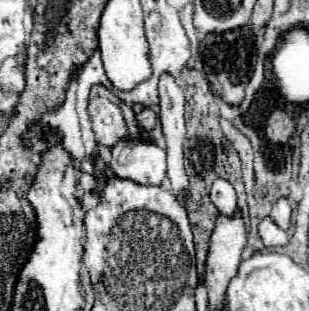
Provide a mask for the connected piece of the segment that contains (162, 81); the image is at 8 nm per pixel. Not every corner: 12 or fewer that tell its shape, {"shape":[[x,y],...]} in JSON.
{"shape":[[171,74],[159,78],[159,118],[167,178],[175,196],[189,188],[183,168],[185,98]]}

